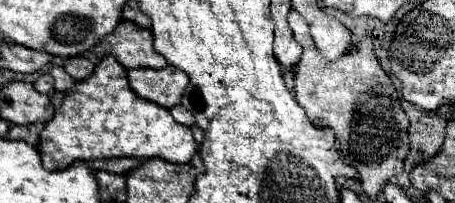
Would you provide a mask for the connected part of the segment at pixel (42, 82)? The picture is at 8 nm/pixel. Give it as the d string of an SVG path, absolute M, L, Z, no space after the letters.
M45 72L45 74L41 74L41 76L33 82L33 86L35 86L41 94L53 94L53 76L51 76L49 72Z

